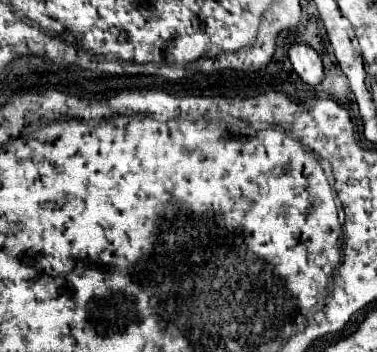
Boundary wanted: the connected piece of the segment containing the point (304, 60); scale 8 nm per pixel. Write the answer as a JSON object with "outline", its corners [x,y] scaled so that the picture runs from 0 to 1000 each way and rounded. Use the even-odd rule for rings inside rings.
{"outline":[[[798,125],[798,131],[772,131],[767,136],[767,170],[782,193],[782,205],[793,210],[793,222],[804,233],[814,233],[820,244],[841,244],[851,239],[857,227],[857,182],[851,182],[851,165],[841,159],[841,148],[814,131],[814,125]]]}

